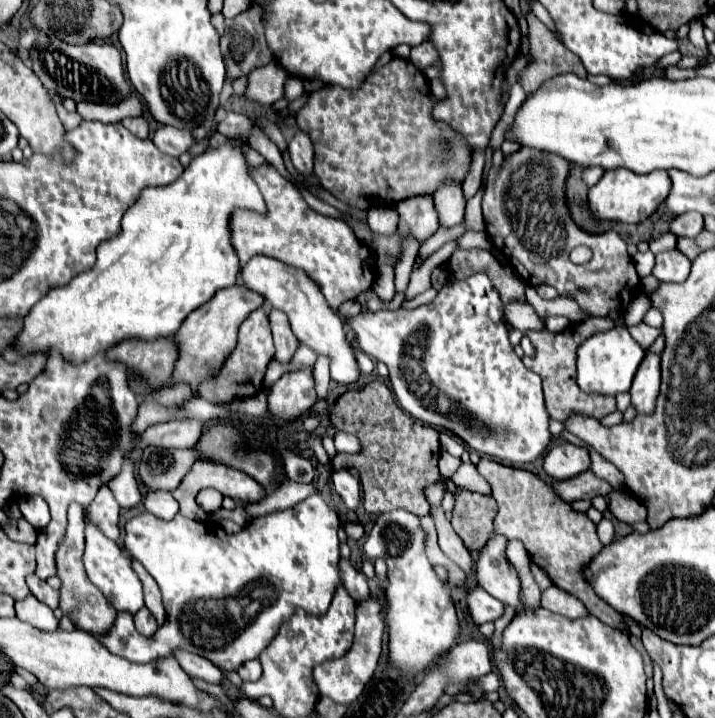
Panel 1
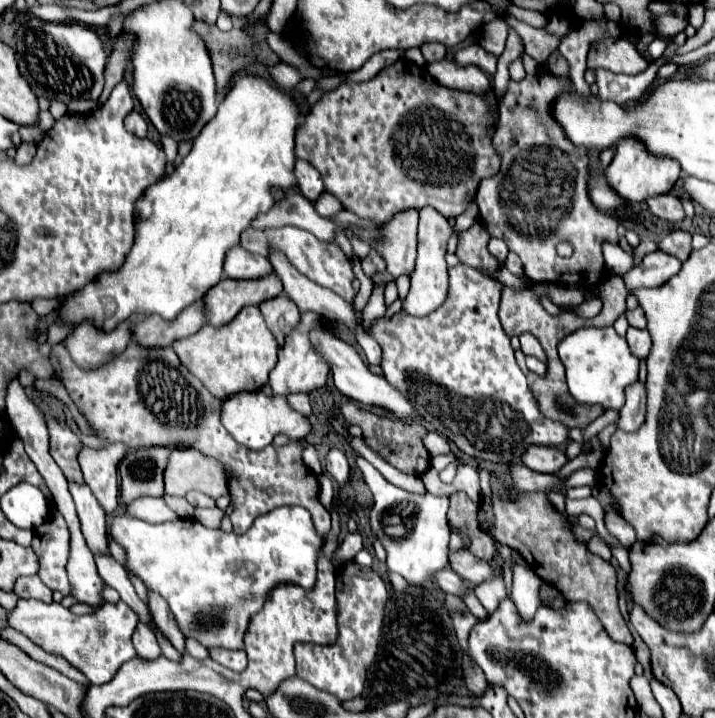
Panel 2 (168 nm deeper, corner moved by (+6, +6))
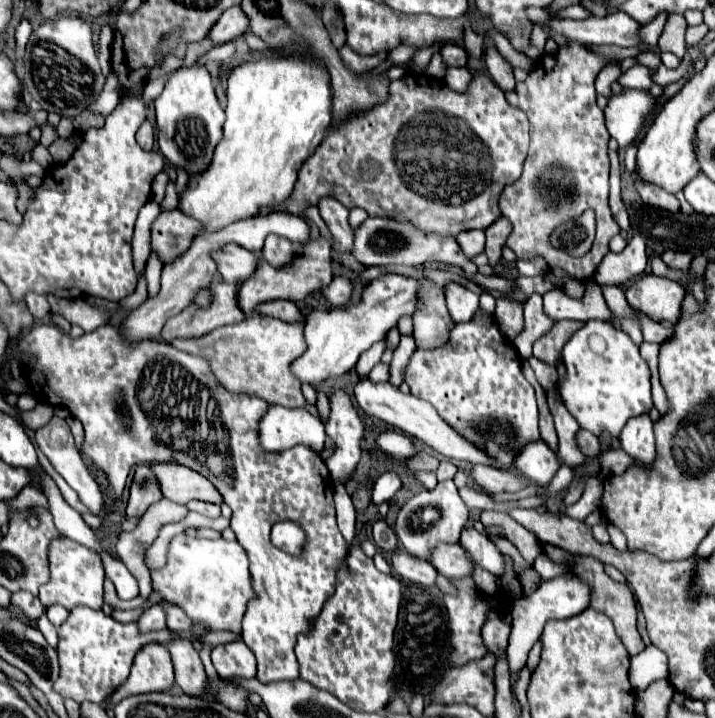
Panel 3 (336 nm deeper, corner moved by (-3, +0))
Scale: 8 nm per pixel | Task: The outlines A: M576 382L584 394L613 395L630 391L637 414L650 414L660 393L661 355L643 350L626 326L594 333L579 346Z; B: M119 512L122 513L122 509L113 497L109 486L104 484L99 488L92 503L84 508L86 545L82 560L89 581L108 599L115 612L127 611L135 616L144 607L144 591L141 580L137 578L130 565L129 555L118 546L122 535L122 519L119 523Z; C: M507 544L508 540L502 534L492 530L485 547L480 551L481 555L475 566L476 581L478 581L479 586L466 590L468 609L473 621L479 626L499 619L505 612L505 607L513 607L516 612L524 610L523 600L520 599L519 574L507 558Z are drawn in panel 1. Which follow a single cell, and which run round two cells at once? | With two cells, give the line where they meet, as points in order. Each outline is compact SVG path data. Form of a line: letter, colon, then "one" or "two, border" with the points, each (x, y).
A: two, border (646, 351), (634, 372), (630, 390)
B: two, border (86, 524), (92, 523), (106, 536), (118, 542)
C: two, border (479, 586), (493, 596), (506, 606)

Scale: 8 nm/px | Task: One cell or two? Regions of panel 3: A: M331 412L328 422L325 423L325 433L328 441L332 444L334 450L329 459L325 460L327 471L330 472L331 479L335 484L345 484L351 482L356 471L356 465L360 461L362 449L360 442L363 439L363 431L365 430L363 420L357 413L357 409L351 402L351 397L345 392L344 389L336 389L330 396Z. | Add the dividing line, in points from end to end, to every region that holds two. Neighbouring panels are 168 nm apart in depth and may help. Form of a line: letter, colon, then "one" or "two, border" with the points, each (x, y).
A: one

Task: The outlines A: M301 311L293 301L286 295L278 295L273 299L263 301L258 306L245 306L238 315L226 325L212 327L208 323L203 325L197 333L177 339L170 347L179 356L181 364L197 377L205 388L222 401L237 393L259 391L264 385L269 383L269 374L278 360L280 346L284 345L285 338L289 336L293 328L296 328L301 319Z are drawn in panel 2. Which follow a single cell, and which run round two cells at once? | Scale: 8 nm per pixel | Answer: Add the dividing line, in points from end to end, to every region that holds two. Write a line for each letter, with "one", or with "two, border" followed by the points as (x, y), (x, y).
A: two, border (258, 305), (266, 326), (279, 346)

